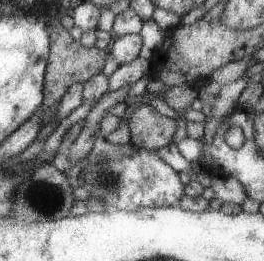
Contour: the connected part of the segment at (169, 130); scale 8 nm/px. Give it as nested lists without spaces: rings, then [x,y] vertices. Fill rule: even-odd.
[[[148,108],[135,110],[126,127],[125,138],[138,148],[157,151],[173,142],[177,120]]]

